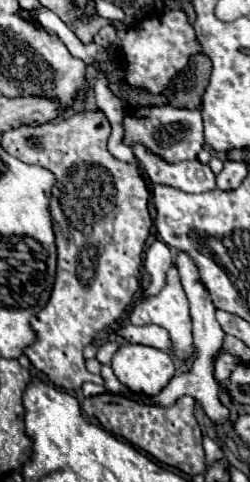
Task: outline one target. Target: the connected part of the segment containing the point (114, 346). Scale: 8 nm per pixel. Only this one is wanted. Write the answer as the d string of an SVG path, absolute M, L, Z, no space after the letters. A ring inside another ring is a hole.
M106 342L104 346L100 346L96 358L98 358L102 364L110 364L110 360L112 360L112 356L114 356L114 352L116 352L118 348L120 348L118 342Z

